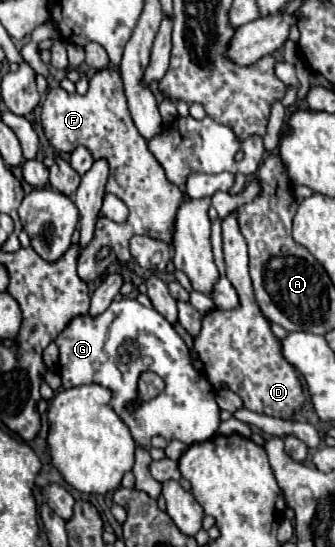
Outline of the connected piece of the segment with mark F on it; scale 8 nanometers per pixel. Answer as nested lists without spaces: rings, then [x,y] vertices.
[[[104,68],[96,72],[90,80],[88,94],[68,94],[62,88],[54,88],[46,94],[44,106],[42,106],[42,128],[50,144],[60,152],[68,154],[76,146],[86,146],[94,158],[108,158],[110,162],[110,178],[106,184],[106,192],[116,194],[130,210],[128,220],[122,224],[116,224],[108,218],[98,218],[94,238],[90,244],[82,250],[82,258],[78,258],[78,274],[82,280],[92,282],[98,276],[104,276],[108,266],[104,260],[98,260],[98,252],[102,246],[110,246],[118,260],[126,260],[126,242],[134,234],[144,234],[156,240],[162,240],[170,244],[170,238],[174,234],[174,218],[176,210],[182,204],[182,192],[178,186],[174,186],[166,174],[160,162],[154,158],[154,154],[148,150],[146,140],[136,130],[132,116],[128,112],[126,96],[122,78],[116,70]]]

